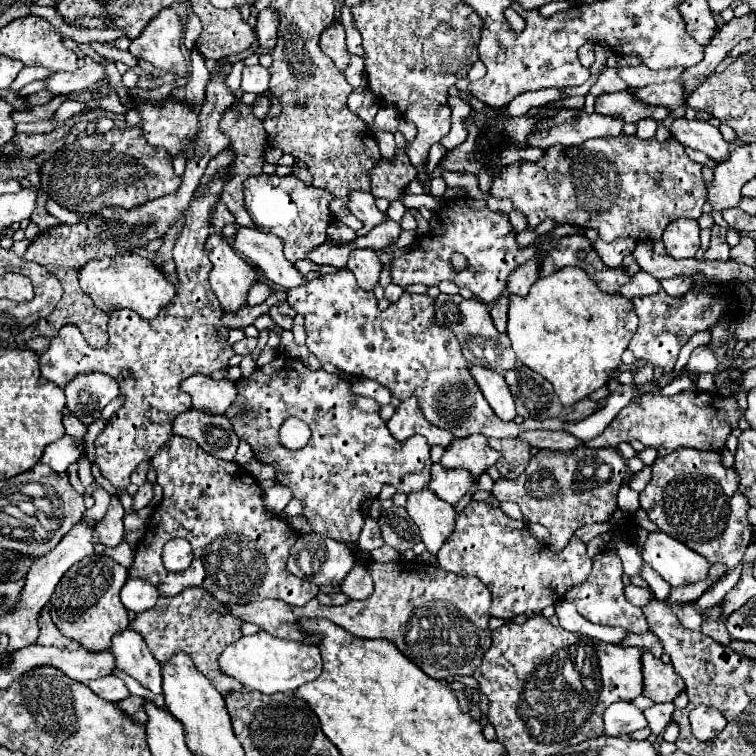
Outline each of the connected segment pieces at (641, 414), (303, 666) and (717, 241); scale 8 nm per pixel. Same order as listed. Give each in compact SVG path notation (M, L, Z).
M683 391L673 397L663 397L659 393L643 393L639 405L629 403L627 407L623 407L605 431L595 439L585 441L585 445L593 449L617 447L622 442L637 439L645 447L655 447L657 459L663 459L681 447L723 453L727 437L737 427L737 419L739 419L737 407L739 405L735 397L723 397L717 391L713 393Z
M259 631L249 637L241 637L239 641L225 647L225 651L219 655L219 669L237 679L243 687L255 689L265 695L273 693L293 693L301 685L313 681L321 673L321 655L319 647L303 641L289 641L279 639L273 635L267 635L265 631Z
M713 225L711 227L711 243L705 253L705 259L715 259L715 261L727 261L729 259L729 245L725 241L725 227Z

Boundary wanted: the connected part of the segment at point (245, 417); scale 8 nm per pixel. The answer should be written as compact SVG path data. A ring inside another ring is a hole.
M279 355L237 385L237 401L225 415L231 419L239 439L251 445L255 457L275 467L277 483L289 487L293 497L305 503L303 515L315 533L337 541L357 541L365 523L363 513L359 513L363 501L375 499L383 485L395 485L397 491L411 493L431 481L427 439L413 435L403 443L395 441L379 415L379 403L371 397L355 395L351 383L333 373L281 367ZM289 417L303 419L311 429L311 439L303 449L291 451L279 441L279 427Z

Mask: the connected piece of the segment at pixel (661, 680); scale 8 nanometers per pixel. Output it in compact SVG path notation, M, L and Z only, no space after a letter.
M643 651L643 695L653 699L655 703L673 701L679 691L683 691L683 679L675 673L671 663L663 663L653 657L651 651Z

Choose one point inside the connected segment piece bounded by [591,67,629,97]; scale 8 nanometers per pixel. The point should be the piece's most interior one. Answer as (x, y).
(608, 82)

